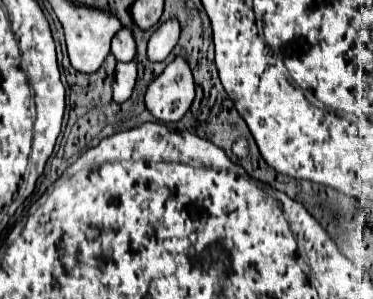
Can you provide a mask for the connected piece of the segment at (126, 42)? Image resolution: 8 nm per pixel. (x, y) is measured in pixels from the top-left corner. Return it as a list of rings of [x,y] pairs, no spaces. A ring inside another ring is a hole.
[[[122,26],[118,34],[112,38],[112,54],[116,56],[118,62],[128,62],[136,56],[136,42],[130,28]]]

